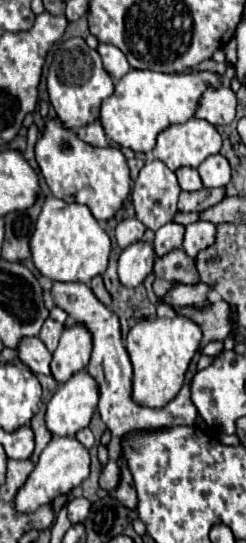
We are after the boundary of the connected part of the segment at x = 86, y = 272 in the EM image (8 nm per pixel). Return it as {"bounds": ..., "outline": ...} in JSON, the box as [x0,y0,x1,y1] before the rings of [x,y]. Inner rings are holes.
{"bounds":[25,124,110,285],"outline":[[[35,124],[28,128],[25,151],[26,160],[37,173],[41,190],[44,193],[42,213],[40,213],[40,217],[36,221],[36,229],[30,237],[32,261],[34,261],[36,269],[52,281],[78,281],[78,283],[88,285],[92,277],[102,275],[106,271],[106,261],[110,255],[110,237],[104,233],[104,229],[98,225],[98,221],[92,217],[92,213],[86,205],[66,203],[52,195],[35,160],[34,147],[38,133]]]}

